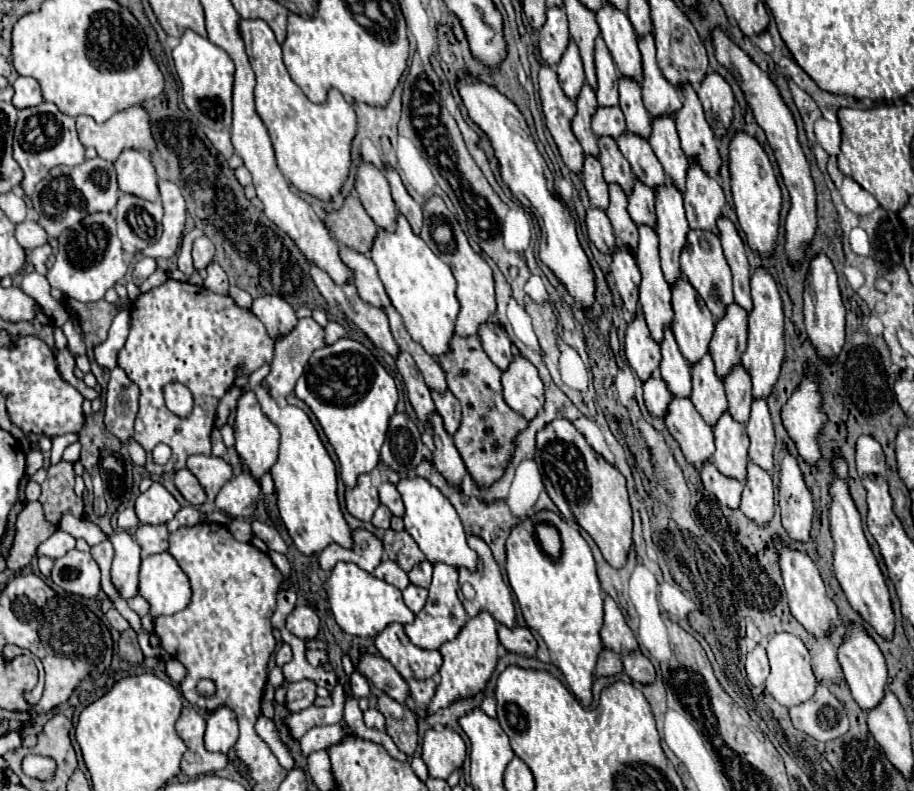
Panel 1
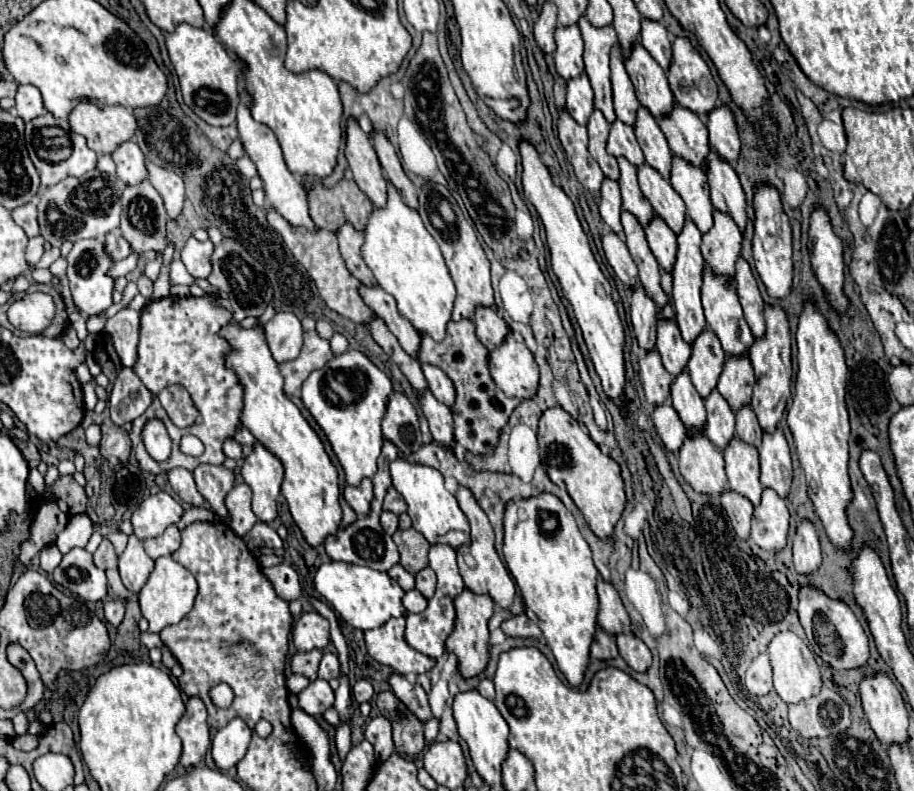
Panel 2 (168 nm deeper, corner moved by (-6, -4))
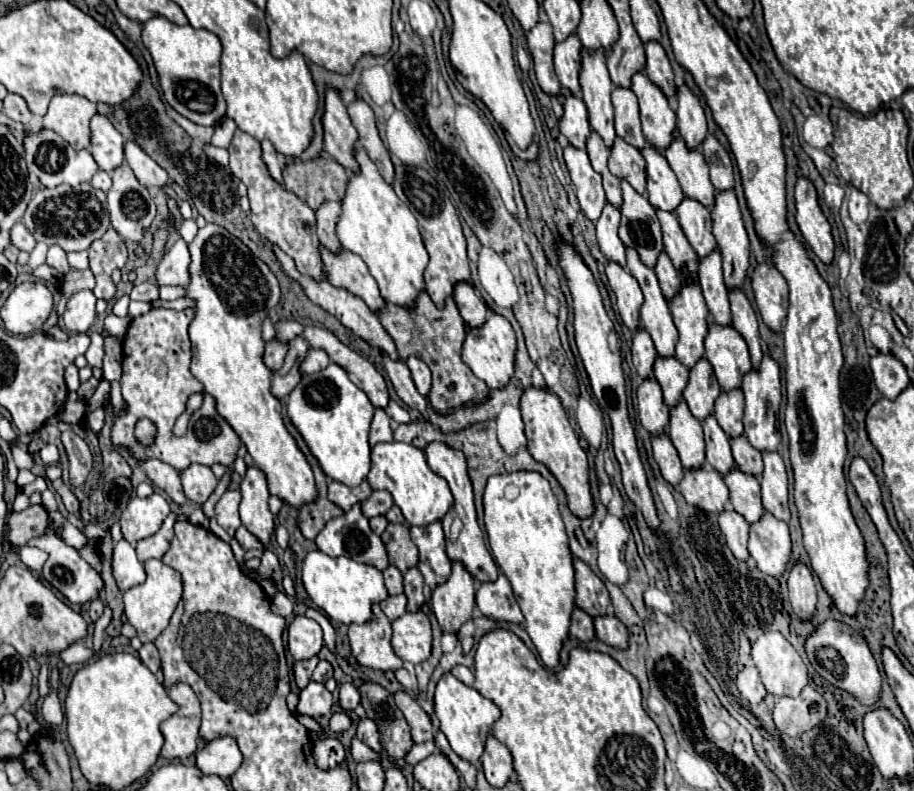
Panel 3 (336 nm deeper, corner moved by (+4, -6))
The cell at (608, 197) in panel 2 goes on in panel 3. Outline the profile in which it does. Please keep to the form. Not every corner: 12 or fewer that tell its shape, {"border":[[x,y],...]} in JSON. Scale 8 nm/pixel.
{"border":[[606,203],[596,221],[598,245],[608,261],[626,269],[618,237],[620,211]]}

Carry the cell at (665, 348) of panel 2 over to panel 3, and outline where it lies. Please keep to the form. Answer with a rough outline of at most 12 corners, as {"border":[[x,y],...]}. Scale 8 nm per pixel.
{"border":[[658,357],[654,379],[670,409],[682,401],[688,369]]}

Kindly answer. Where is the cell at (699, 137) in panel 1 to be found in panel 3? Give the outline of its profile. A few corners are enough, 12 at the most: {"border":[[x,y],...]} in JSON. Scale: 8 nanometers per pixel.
{"border":[[718,191],[714,237],[728,291],[740,289],[750,243],[734,191]]}

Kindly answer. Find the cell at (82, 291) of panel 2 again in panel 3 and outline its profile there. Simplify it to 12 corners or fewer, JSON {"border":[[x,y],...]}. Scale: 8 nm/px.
{"border":[[92,291],[76,293],[62,315],[66,331],[86,333],[96,319]]}

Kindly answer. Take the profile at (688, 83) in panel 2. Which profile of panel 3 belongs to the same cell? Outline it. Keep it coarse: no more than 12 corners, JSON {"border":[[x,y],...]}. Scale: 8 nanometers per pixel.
{"border":[[678,87],[676,117],[680,139],[698,149],[708,127],[700,101]]}

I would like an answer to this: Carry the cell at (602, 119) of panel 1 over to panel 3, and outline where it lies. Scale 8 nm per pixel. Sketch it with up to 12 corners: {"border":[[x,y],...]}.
{"border":[[620,137],[610,149],[612,175],[646,191],[646,163]]}

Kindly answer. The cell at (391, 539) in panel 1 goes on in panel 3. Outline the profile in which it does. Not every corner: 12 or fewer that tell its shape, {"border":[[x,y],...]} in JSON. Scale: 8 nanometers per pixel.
{"border":[[406,523],[382,533],[390,565],[406,573],[418,565],[418,547]]}

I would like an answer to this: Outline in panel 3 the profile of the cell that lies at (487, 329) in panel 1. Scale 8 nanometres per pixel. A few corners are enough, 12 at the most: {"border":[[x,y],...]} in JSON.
{"border":[[468,281],[456,283],[454,301],[470,327],[486,319],[486,303]]}

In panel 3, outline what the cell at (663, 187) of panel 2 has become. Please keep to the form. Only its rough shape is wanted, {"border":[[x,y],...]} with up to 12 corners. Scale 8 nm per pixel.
{"border":[[656,211],[666,255],[698,281],[698,255],[676,215]]}

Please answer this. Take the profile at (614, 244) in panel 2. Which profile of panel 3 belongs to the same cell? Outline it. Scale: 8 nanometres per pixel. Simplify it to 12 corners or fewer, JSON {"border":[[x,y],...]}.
{"border":[[616,263],[606,265],[620,317],[634,333],[640,327],[640,285]]}

